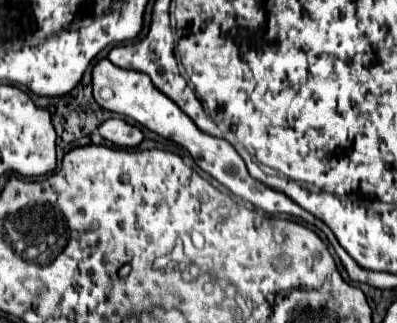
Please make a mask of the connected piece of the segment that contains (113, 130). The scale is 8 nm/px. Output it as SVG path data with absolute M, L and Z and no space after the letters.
M107 119L99 125L99 133L103 139L121 147L137 147L143 139L143 133L123 119Z

